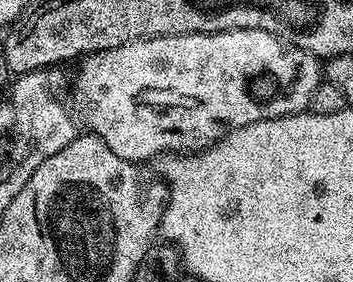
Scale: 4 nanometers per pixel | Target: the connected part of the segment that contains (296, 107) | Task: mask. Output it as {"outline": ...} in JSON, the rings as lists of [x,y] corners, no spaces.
{"outline":[[[259,28],[130,40],[124,46],[89,53],[78,66],[74,100],[86,115],[86,124],[90,127],[87,129],[101,138],[112,154],[135,162],[153,161],[167,154],[201,152],[233,128],[307,111],[316,86],[324,80],[319,57]]]}

